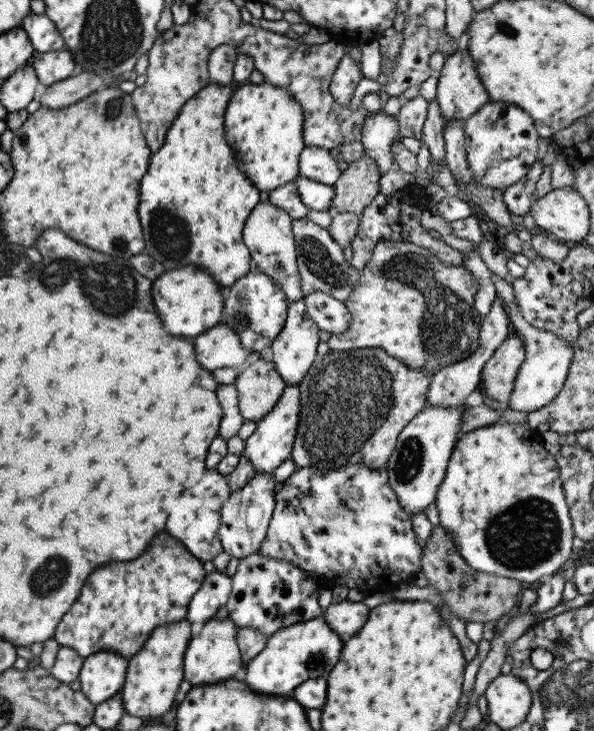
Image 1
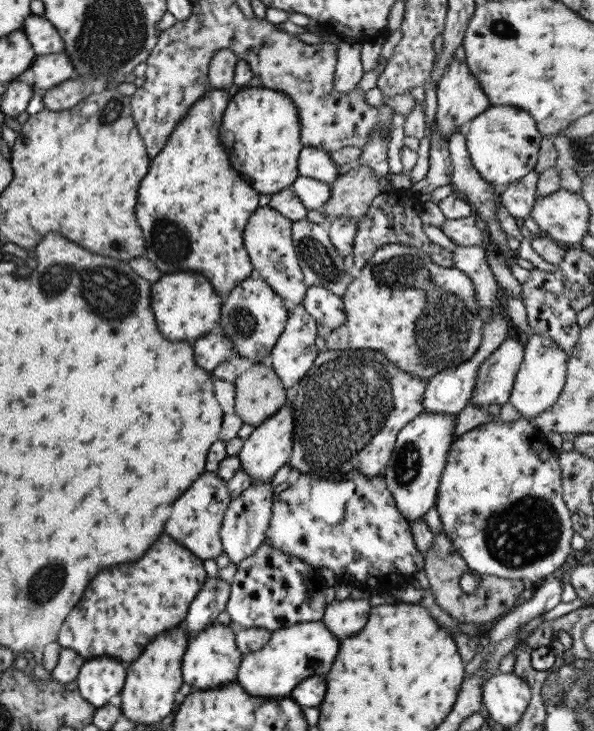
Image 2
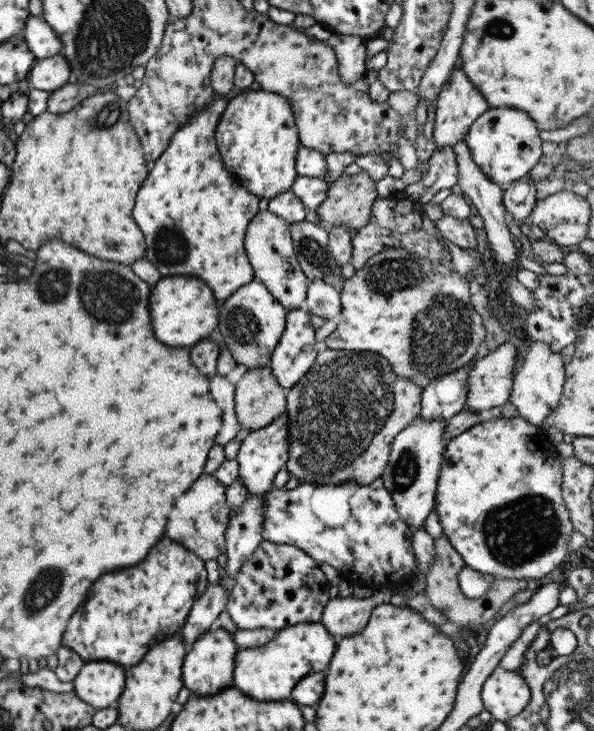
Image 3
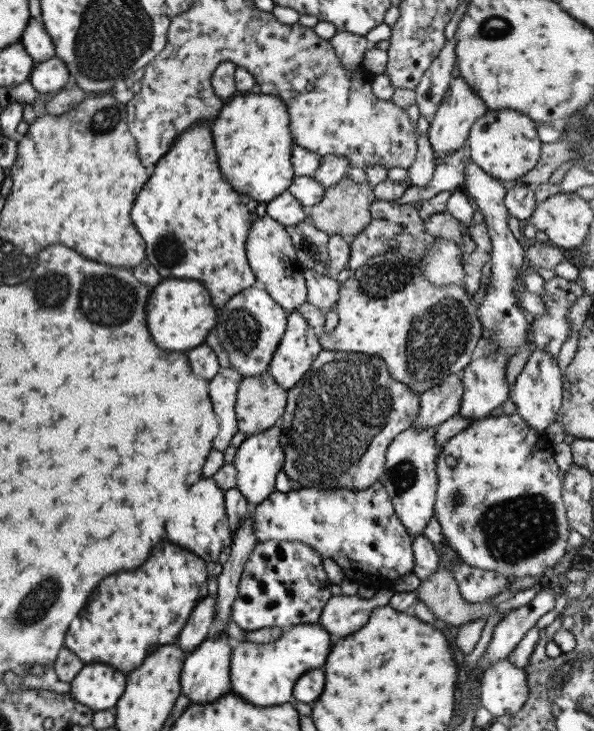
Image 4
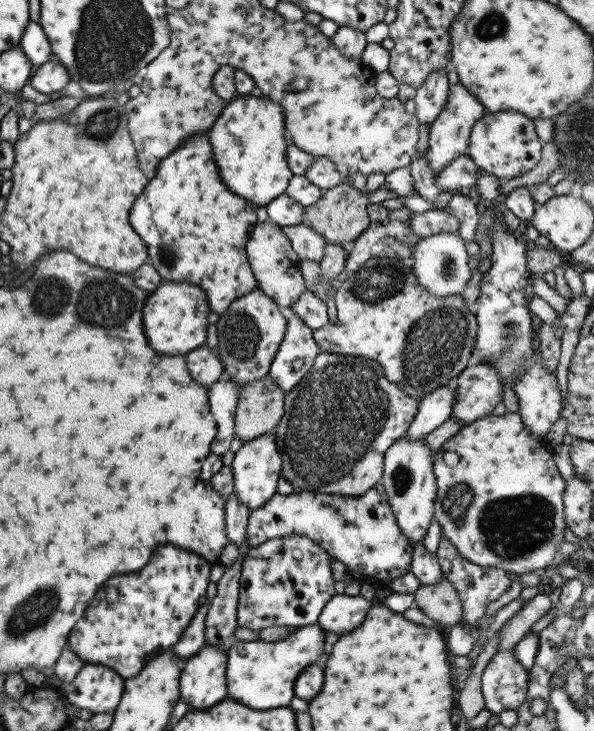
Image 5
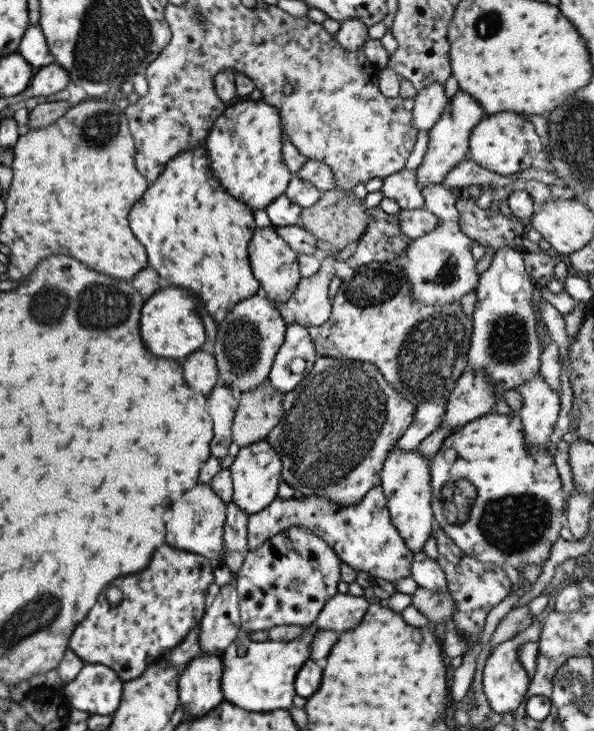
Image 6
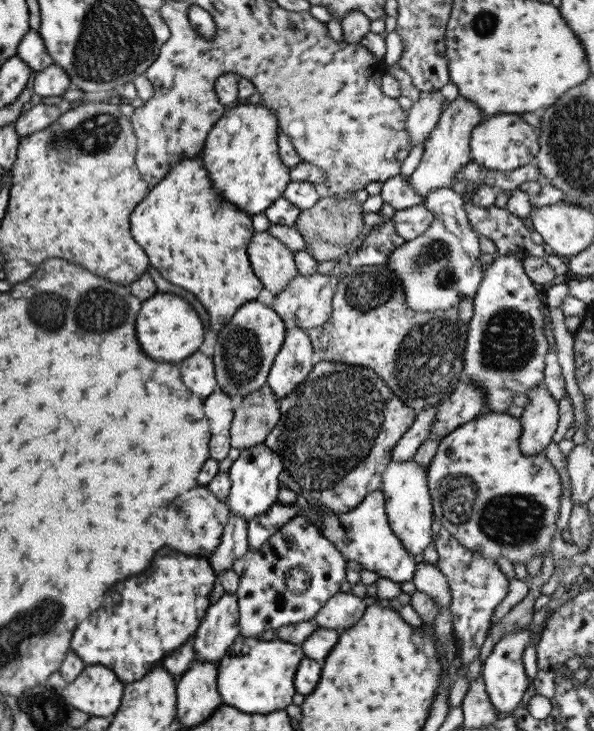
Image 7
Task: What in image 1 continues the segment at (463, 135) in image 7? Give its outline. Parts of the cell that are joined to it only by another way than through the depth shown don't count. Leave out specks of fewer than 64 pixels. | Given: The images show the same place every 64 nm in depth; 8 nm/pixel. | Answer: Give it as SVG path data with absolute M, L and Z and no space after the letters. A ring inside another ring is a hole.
M467 48L462 51L455 50L445 56L443 66L438 74L435 102L439 107L438 112L443 125L452 121L464 122L489 102L486 90L483 89L481 80L475 72L475 66Z

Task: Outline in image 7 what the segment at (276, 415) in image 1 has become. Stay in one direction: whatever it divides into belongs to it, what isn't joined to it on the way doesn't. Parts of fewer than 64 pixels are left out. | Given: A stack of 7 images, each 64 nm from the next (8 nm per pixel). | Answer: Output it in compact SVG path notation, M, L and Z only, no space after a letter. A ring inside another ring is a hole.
M263 443L239 452L239 456L231 463L228 470L230 480L229 494L226 506L235 516L243 518L245 522L267 512L271 504L276 502L277 490L280 487L278 476L281 469L281 460Z

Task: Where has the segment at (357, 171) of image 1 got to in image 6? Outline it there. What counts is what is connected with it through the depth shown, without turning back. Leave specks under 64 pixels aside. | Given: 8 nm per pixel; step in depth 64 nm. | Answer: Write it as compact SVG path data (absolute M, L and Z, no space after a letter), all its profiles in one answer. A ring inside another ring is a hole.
M333 190L321 192L317 202L309 208L302 208L299 215L299 227L315 237L315 248L320 258L326 258L333 252L343 250L363 235L368 224L368 214L363 207L363 200L358 199L352 191Z

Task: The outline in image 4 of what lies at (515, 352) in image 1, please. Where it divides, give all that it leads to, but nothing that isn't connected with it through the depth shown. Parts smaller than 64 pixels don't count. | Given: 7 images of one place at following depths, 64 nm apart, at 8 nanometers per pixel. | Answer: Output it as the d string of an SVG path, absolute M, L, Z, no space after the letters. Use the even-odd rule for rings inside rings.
M503 352L470 360L460 372L463 395L459 416L471 421L482 419L503 403L510 389L505 382L507 360L509 358Z

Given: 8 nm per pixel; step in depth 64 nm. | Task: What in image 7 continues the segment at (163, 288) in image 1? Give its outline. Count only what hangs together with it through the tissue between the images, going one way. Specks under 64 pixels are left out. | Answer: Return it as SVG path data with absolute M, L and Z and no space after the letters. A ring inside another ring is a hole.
M156 292L141 303L135 319L135 338L143 354L155 362L177 362L193 354L203 340L203 324L191 304L171 292Z

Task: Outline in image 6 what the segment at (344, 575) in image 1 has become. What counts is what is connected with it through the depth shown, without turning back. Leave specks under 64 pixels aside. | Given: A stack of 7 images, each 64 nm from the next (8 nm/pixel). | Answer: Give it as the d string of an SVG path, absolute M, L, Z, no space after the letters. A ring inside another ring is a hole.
M379 485L368 490L358 503L347 505L337 505L323 496L274 498L262 511L248 515L248 550L257 548L265 540L292 526L307 527L307 530L323 539L335 551L341 563L345 563L355 572L366 572L374 583L392 585L399 579L407 581L410 577L413 554L391 524L385 496Z

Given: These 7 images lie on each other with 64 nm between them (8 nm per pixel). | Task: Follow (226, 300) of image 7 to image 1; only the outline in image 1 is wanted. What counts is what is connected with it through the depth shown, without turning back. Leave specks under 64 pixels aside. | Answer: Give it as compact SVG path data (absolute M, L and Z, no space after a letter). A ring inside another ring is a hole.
M208 84L185 102L165 134L161 148L150 154L148 168L139 181L137 205L144 253L159 262L165 271L183 264L199 266L211 274L220 288L231 286L251 269L251 258L243 244L242 229L249 212L259 203L259 191L237 169L230 146L223 138L223 120L231 96L228 86Z

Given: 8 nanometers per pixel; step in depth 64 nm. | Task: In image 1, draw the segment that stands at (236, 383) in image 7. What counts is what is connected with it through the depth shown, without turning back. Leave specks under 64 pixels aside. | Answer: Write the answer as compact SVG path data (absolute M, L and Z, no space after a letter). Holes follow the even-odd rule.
M251 267L245 276L235 280L229 286L219 321L227 324L227 328L231 328L239 336L239 342L243 348L247 348L251 353L259 353L270 346L275 336L281 332L287 306L285 294L277 288L277 284L261 270Z

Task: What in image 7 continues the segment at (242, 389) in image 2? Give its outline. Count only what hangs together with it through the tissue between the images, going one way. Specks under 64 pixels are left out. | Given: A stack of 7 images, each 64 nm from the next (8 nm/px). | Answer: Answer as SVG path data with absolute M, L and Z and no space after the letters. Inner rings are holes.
M266 386L247 394L247 396L243 396L240 406L234 410L232 416L229 429L229 446L238 448L241 451L261 444L269 431L278 422L279 415L278 399L273 396Z

